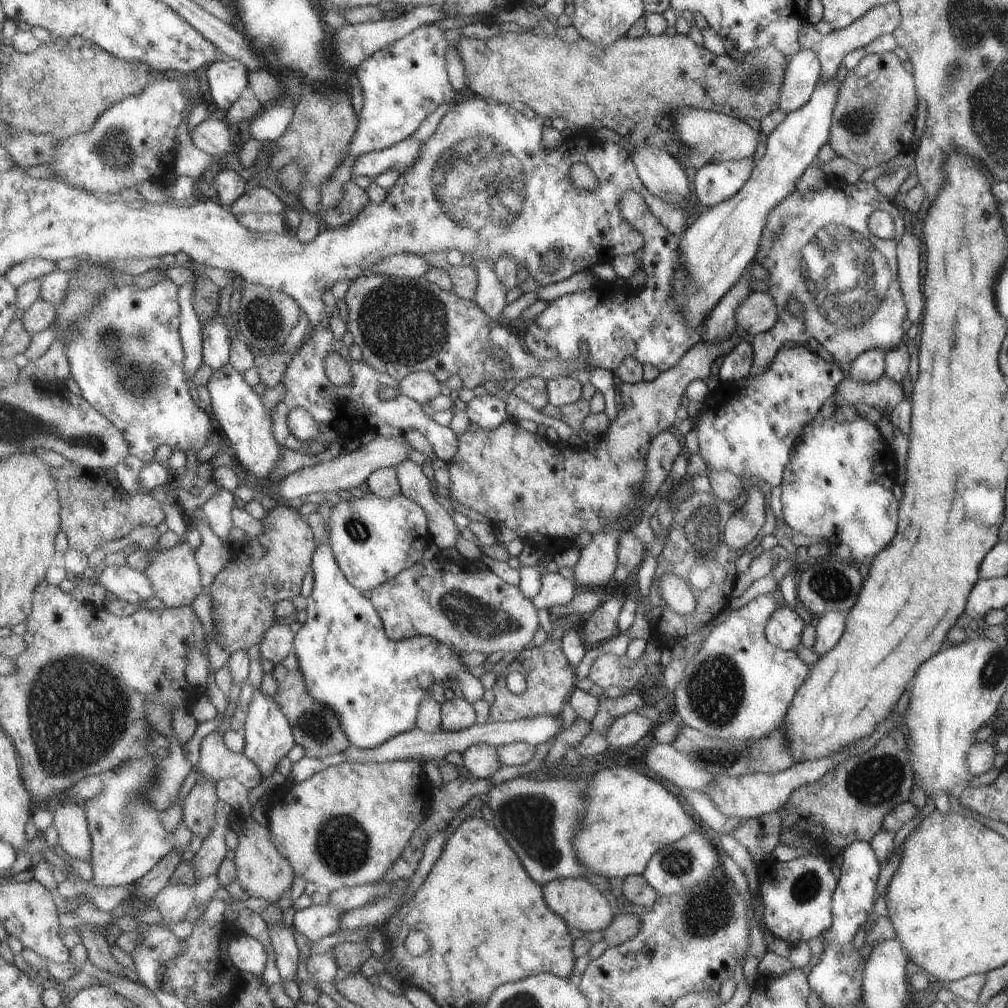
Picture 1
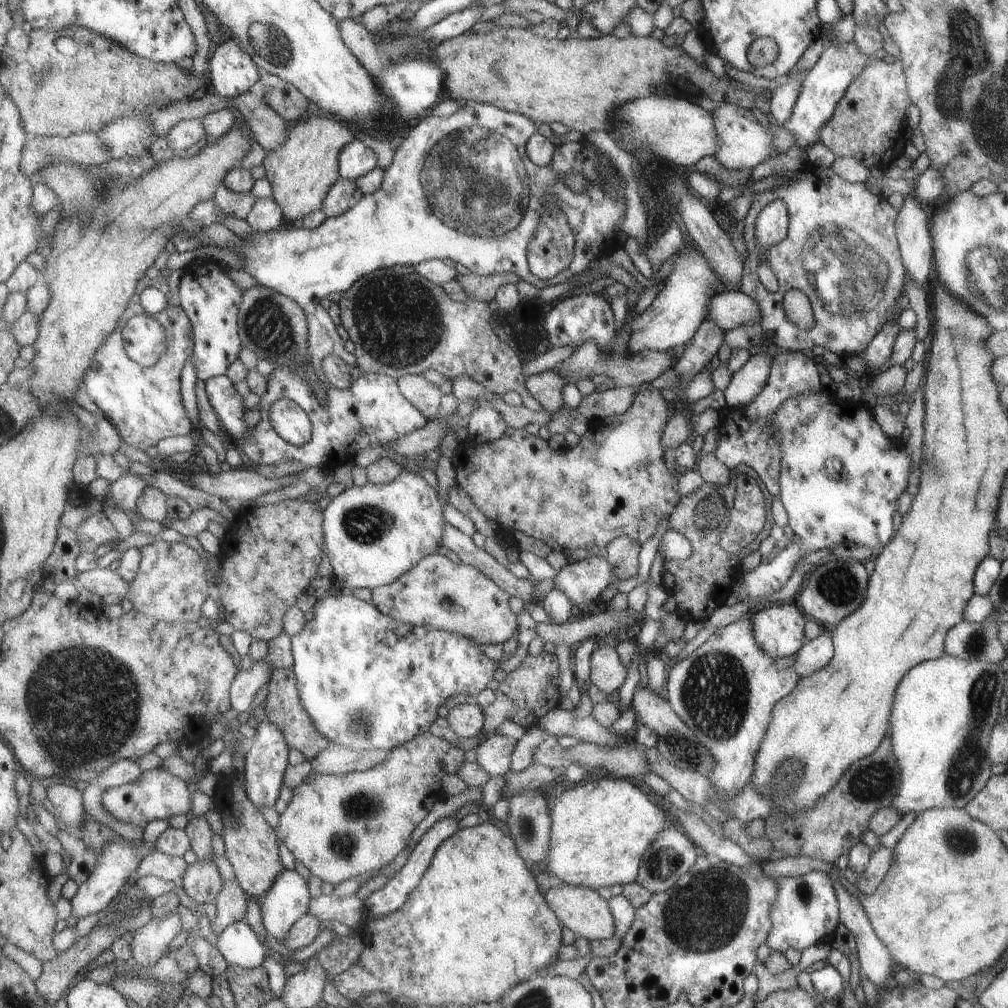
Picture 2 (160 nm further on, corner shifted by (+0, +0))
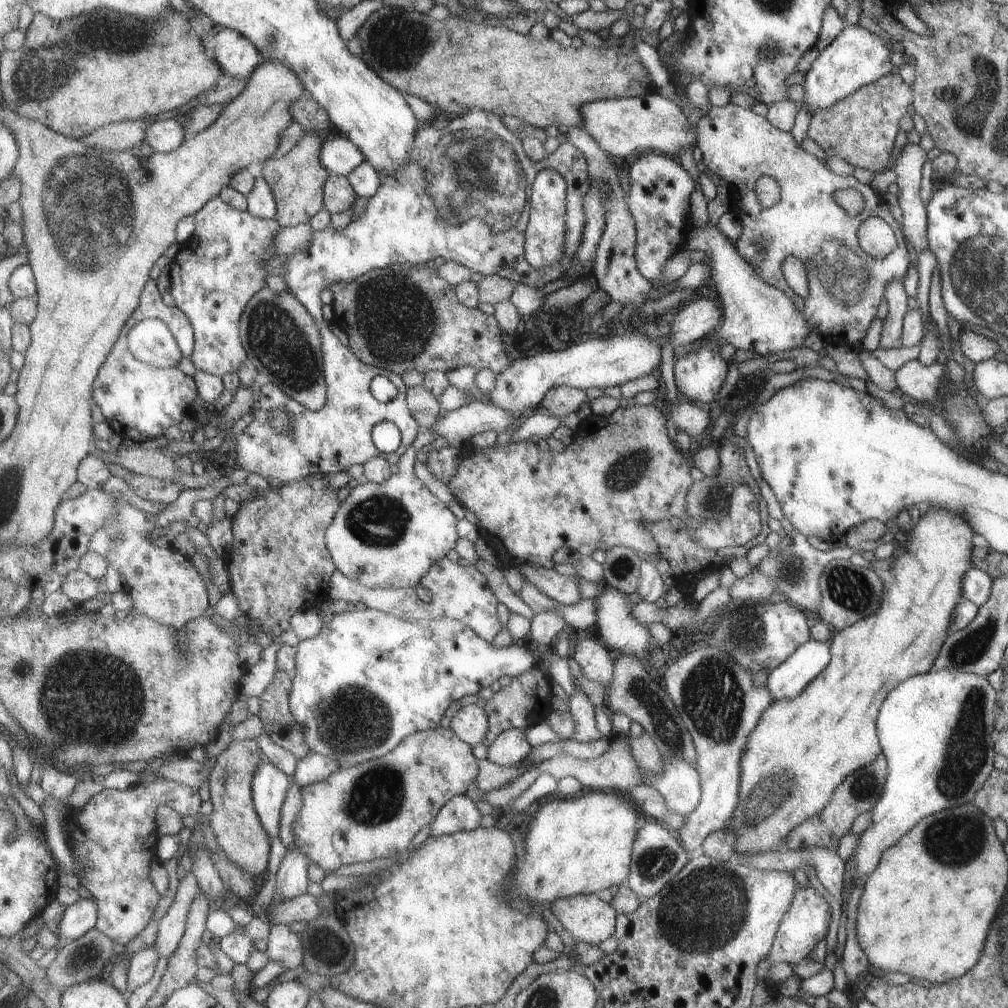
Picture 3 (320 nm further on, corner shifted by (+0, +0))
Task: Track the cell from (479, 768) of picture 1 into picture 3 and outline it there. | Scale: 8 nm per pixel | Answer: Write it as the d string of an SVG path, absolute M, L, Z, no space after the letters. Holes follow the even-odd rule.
M515 727L501 733L489 747L487 760L506 767L525 761L533 749L526 730Z

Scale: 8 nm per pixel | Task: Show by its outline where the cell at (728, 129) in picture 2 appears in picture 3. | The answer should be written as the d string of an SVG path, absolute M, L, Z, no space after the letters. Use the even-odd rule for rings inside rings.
M727 103L725 106L721 108L712 106L697 122L696 124L696 146L698 146L701 153L701 160L703 164L706 166L706 170L710 173L714 178L723 179L725 184L729 186L730 192L735 196L733 203L733 211L734 216L740 221L741 226L741 234L739 237L734 240L735 246L737 247L737 252L739 255L751 266L751 268L763 279L765 284L769 286L778 288L781 292L784 292L797 307L798 313L804 316L804 319L808 322L810 326L810 332L818 332L822 337L822 342L824 345L835 344L835 346L839 346L841 343L841 348L843 348L843 352L847 352L847 348L853 347L855 350L860 350L860 347L863 346L863 337L867 328L869 328L869 322L875 318L875 312L877 312L877 306L879 306L879 302L883 299L884 296L884 286L885 283L889 279L901 279L903 280L904 274L908 270L909 264L912 263L912 254L907 254L907 246L905 246L905 240L903 240L902 230L899 230L899 226L897 226L897 222L895 222L895 218L891 216L891 212L889 212L889 208L887 208L887 204L885 204L885 200L881 200L879 198L879 193L875 194L873 190L871 190L870 185L859 184L857 180L852 175L841 176L833 174L824 161L818 160L814 155L810 155L799 145L795 143L793 137L791 137L790 133L786 133L785 131L780 131L777 127L771 126L769 122L766 121L765 117L761 117L759 115L754 114L751 109L744 109L743 107L739 107L732 103ZM760 176L770 176L776 180L777 186L780 190L780 199L777 204L773 206L765 208L761 206L759 202L757 202L757 197L755 196L754 191L754 182L757 177ZM852 188L858 190L863 197L863 208L861 212L858 212L855 216L849 216L845 210L843 210L834 200L831 194L833 191ZM867 217L879 217L881 220L884 220L891 230L893 230L895 238L896 238L896 247L882 259L874 259L872 256L865 254L862 252L861 247L858 245L858 238L856 235L856 230L859 224L863 222ZM755 241L760 241L762 243L762 251L758 251L756 246L754 245ZM793 255L795 258L798 258L803 263L805 274L807 276L807 284L808 284L808 295L805 298L801 298L799 295L796 295L790 288L789 285L785 282L781 272L781 263L786 256Z

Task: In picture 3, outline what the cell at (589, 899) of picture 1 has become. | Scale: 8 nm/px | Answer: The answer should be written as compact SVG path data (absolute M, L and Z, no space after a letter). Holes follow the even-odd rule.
M598 893L557 899L550 910L577 942L598 945L612 938L616 928L616 910Z

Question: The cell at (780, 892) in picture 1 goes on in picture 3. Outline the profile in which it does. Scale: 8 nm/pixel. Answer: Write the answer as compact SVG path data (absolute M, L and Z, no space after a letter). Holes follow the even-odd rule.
M807 886L797 889L788 910L780 921L779 928L776 930L775 938L772 941L772 948L769 954L761 959L757 966L757 978L765 984L763 972L771 967L773 962L798 963L801 958L805 958L814 946L820 946L817 940L823 940L825 930L827 930L827 920L829 920L829 909L825 899L821 898L812 887Z

